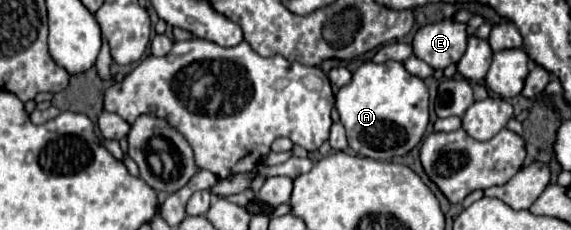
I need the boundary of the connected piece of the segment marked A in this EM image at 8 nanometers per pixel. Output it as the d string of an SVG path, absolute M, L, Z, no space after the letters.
M363 63L349 85L337 93L337 111L347 129L349 147L363 157L391 161L415 149L429 123L429 91L423 79L405 71L403 63Z

